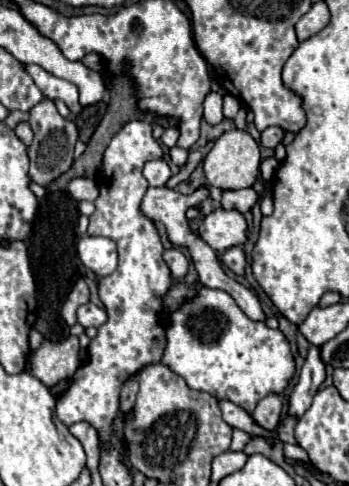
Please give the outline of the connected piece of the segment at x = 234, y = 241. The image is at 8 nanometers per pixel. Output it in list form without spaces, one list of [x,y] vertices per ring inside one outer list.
[[[216,209],[210,215],[206,215],[200,223],[200,237],[214,249],[214,251],[226,251],[236,245],[246,243],[248,225],[244,215],[238,211],[224,211]]]

